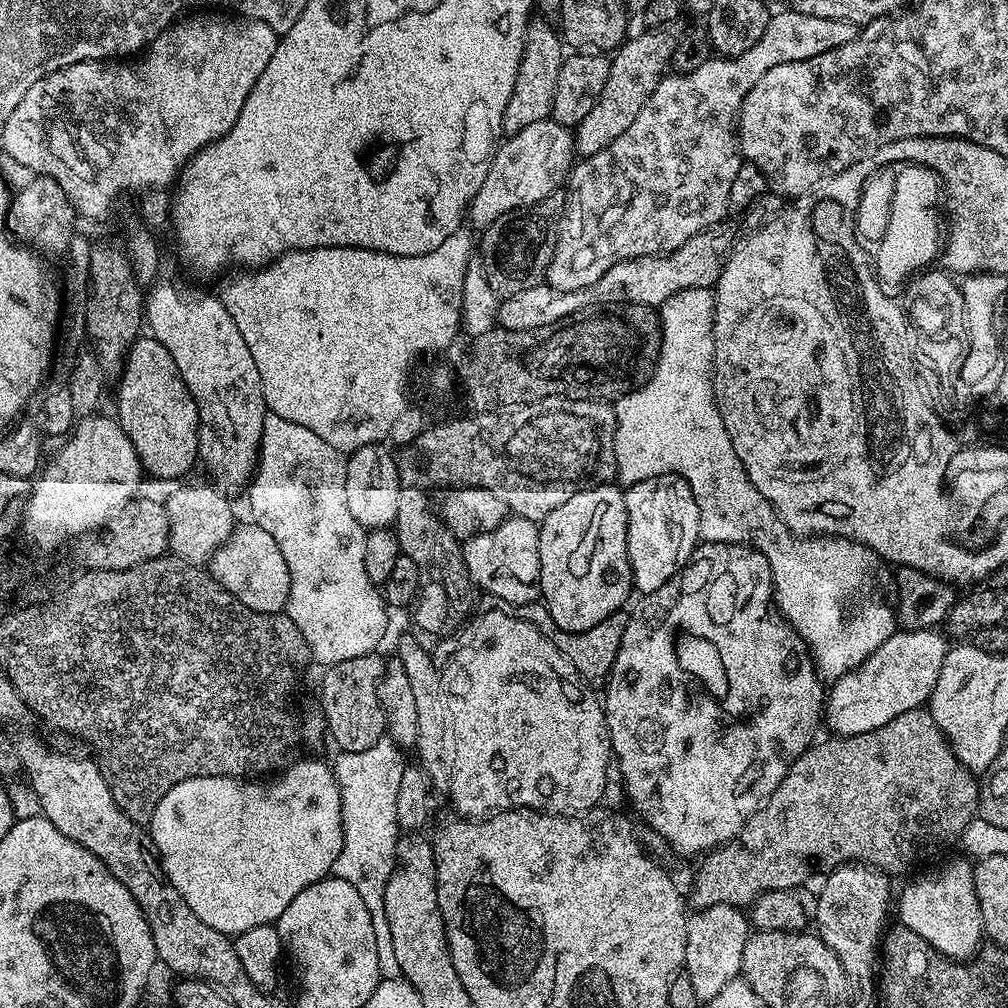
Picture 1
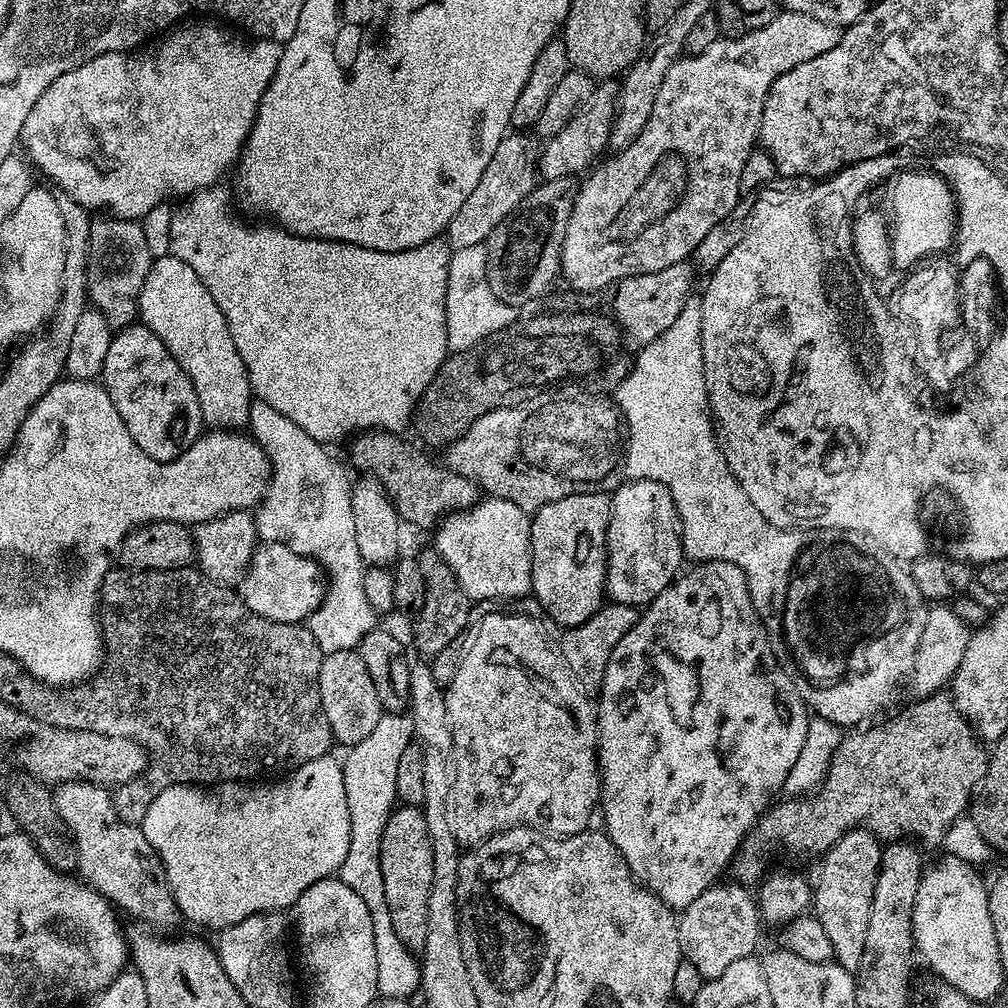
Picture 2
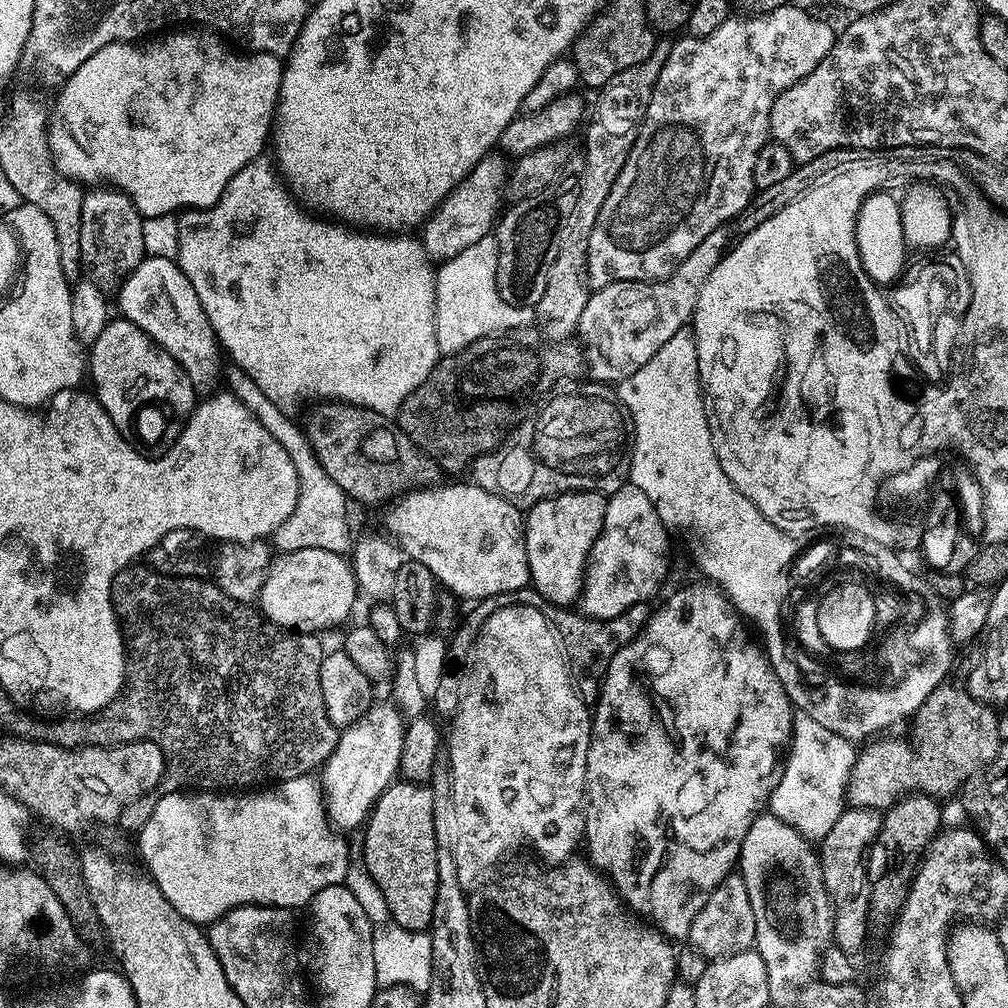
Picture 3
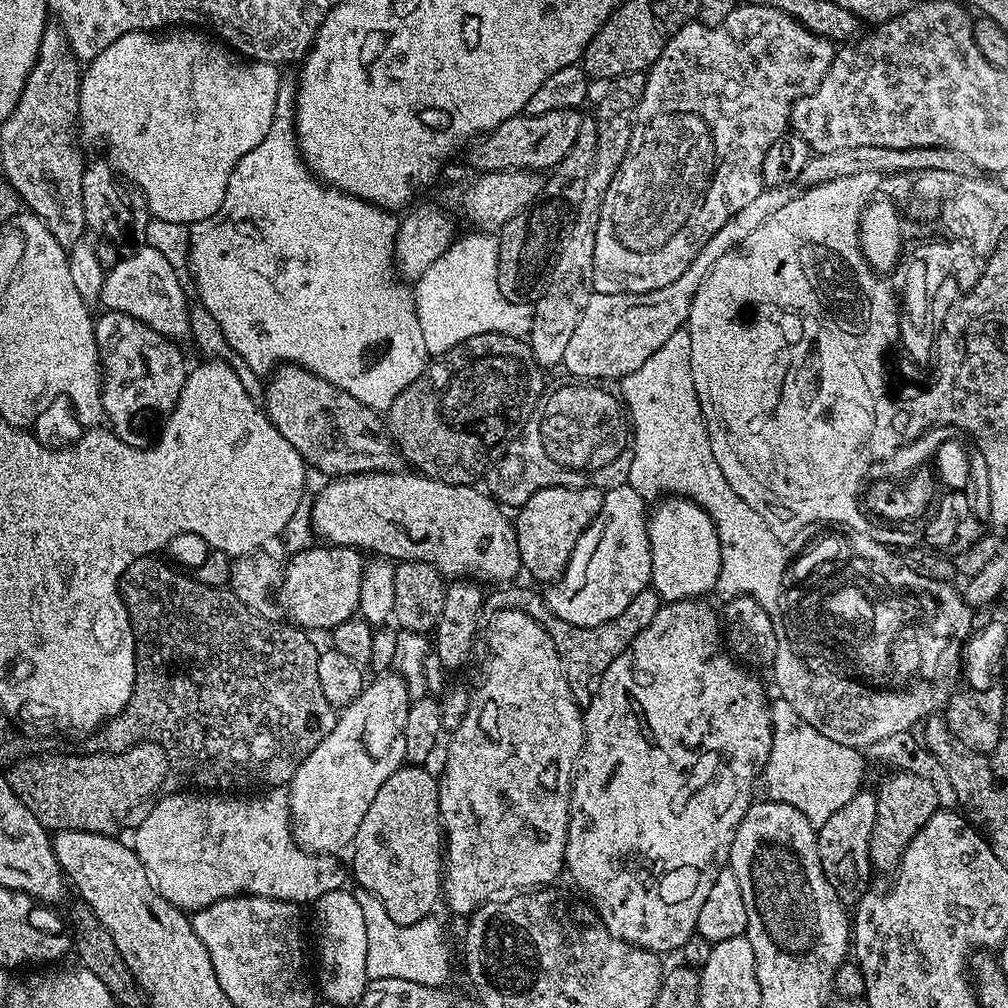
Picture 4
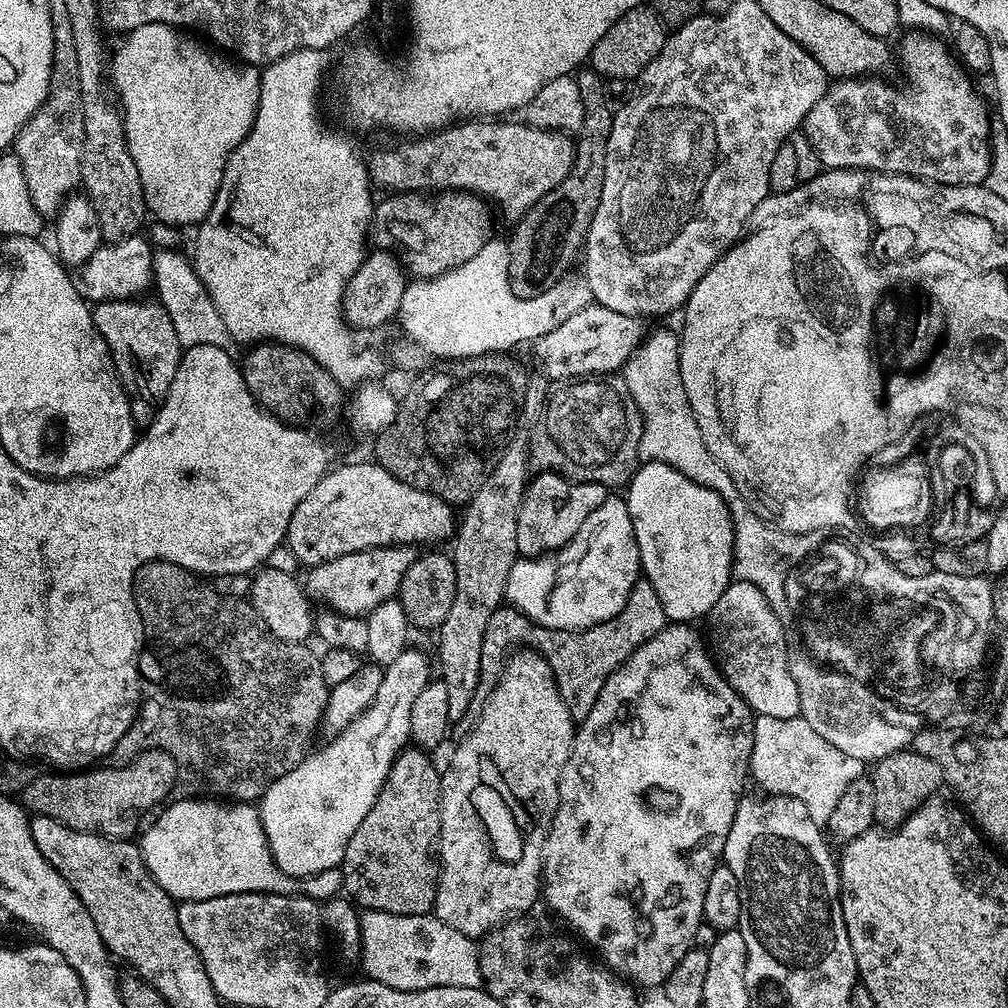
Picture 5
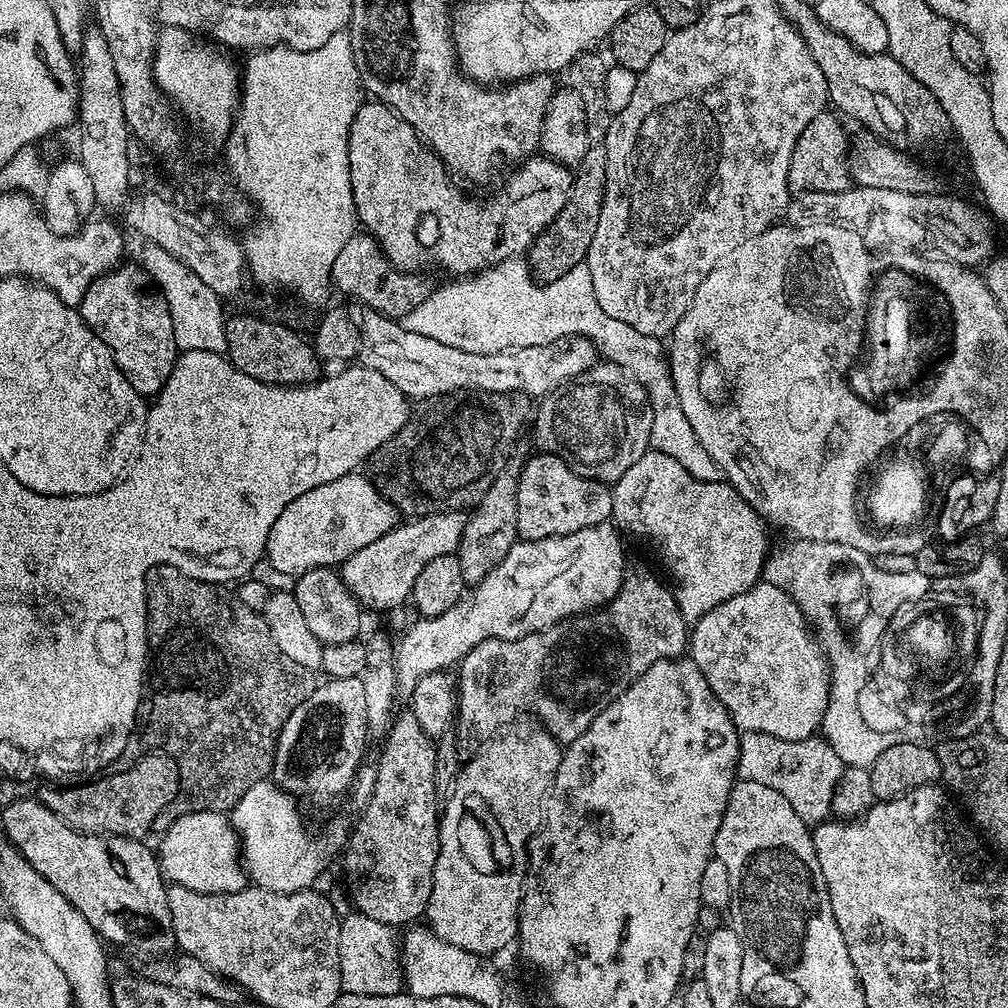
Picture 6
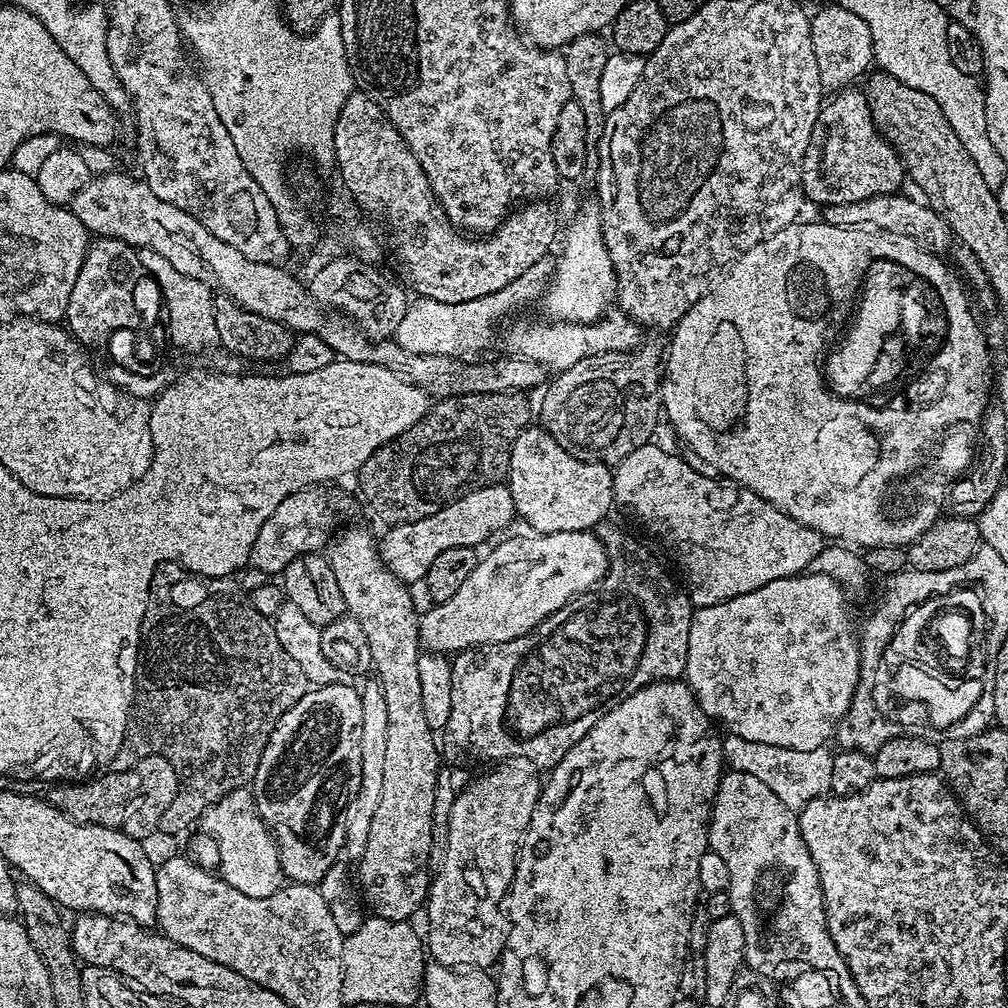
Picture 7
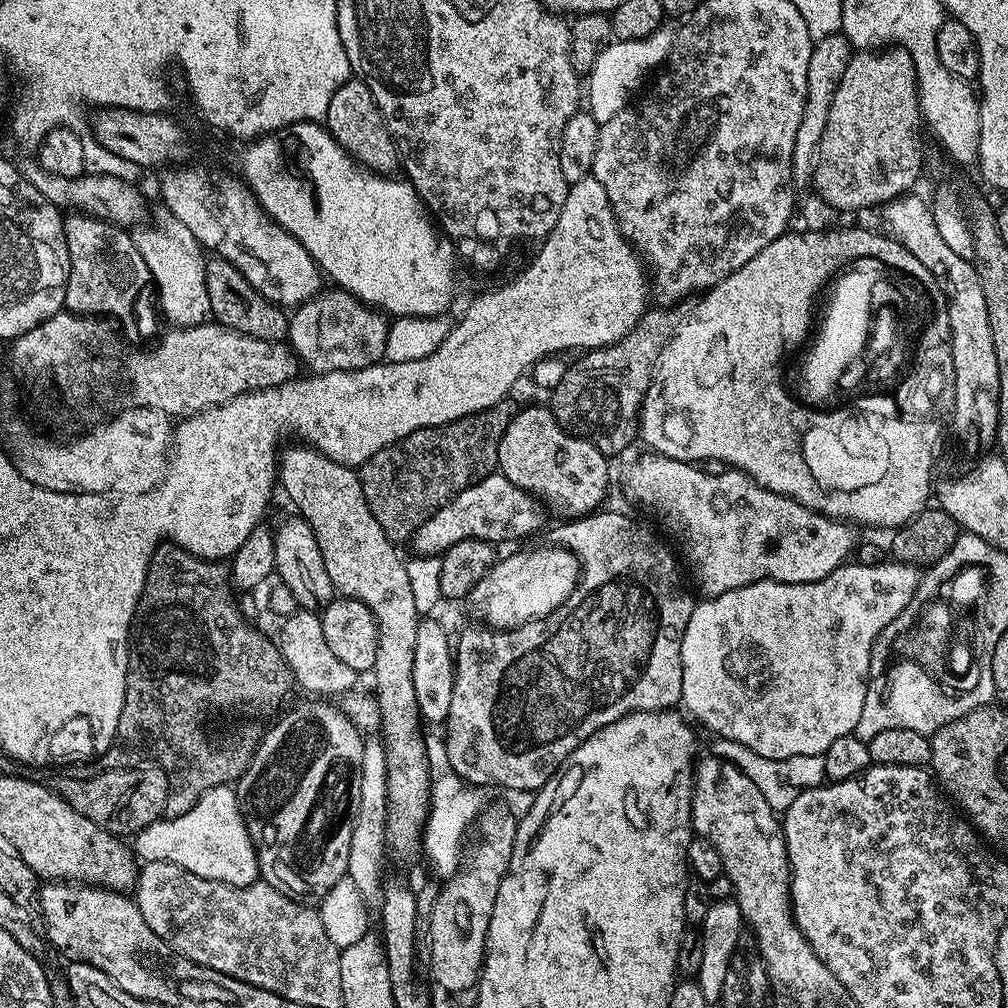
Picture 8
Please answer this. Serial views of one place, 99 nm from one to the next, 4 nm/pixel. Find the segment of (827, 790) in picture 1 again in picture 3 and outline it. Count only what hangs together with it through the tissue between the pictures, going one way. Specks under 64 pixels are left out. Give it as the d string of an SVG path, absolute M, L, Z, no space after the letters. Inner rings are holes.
M945 678L937 688L930 690L926 702L922 702L920 709L911 717L912 744L907 744L904 740L876 738L865 743L855 753L846 787L847 803L853 808L887 810L897 800L903 800L909 794L941 798L940 796L948 796L951 792L959 793L965 784L987 768L1000 753L1000 724L992 712L995 711L989 705L975 700L963 683L951 684L951 679Z

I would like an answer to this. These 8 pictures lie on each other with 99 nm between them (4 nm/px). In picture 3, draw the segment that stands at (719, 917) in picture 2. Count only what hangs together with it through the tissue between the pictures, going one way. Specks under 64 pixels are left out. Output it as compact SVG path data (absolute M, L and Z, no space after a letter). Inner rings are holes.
M729 874L706 898L706 906L698 910L686 940L709 961L749 951L755 945L754 909L750 907L750 894L746 894L746 882L739 874Z

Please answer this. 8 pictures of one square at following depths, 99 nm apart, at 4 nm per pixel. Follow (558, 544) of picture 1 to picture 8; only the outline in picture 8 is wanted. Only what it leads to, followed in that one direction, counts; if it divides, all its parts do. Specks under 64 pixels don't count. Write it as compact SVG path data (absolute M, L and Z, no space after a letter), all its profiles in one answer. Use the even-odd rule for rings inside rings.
M551 407L524 408L513 415L498 446L499 475L510 478L514 486L529 492L549 509L565 512L565 517L579 518L601 507L608 492L609 457L581 436L573 436L558 422Z

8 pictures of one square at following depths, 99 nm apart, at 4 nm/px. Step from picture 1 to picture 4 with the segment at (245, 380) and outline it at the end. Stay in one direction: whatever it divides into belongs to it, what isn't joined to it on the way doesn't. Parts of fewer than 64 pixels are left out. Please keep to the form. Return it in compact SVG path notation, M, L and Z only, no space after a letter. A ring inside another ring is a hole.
M140 246L105 271L100 300L107 311L130 314L146 326L158 330L158 334L180 342L183 336L185 338L189 335L190 311L190 303L184 297L184 288L180 285L180 275L158 251Z

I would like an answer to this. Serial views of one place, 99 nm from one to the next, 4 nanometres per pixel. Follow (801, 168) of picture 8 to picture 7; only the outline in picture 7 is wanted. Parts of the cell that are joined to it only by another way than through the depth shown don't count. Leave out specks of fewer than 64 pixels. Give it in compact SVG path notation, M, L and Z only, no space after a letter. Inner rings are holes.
M832 2L816 13L813 11L810 19L810 42L814 46L818 78L825 93L835 94L847 89L851 80L858 79L860 75L863 77L873 67L874 38L870 38L870 26L866 26L866 22L858 18L858 14L846 10L846 6L839 2Z

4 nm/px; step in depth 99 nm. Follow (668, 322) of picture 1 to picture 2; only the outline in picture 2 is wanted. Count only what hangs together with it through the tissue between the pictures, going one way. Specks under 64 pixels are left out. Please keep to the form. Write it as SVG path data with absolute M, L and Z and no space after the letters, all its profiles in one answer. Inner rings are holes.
M685 303L668 329L637 352L640 353L636 356L636 365L631 365L628 377L614 390L614 403L626 425L623 475L630 480L653 480L665 484L680 515L680 541L685 557L692 562L734 562L734 566L748 575L748 589L756 615L765 628L776 628L776 612L780 612L780 596L784 596L784 576L788 576L788 564L792 564L792 556L796 556L798 542L792 540L791 531L775 528L762 518L762 514L758 514L754 502L746 498L738 478L720 451L712 411L708 409L699 303Z

